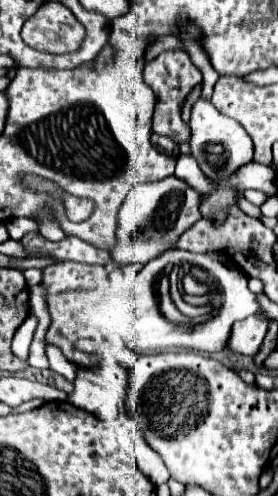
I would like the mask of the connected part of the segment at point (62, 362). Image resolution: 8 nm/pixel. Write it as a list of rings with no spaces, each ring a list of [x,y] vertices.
[[[45,342],[45,352],[49,356],[49,368],[55,370],[55,372],[59,372],[59,374],[63,374],[67,380],[73,382],[75,380],[75,366],[63,356],[61,348],[57,344]]]

